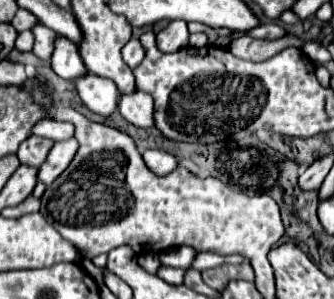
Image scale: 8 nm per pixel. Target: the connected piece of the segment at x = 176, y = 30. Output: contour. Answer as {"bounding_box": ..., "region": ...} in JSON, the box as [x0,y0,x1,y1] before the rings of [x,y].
{"bounding_box":[156,20,189,53],"region":[[[183,20],[172,21],[156,35],[158,49],[166,51],[166,53],[178,51],[178,49],[182,49],[182,47],[188,45],[189,35],[187,22]]]}

